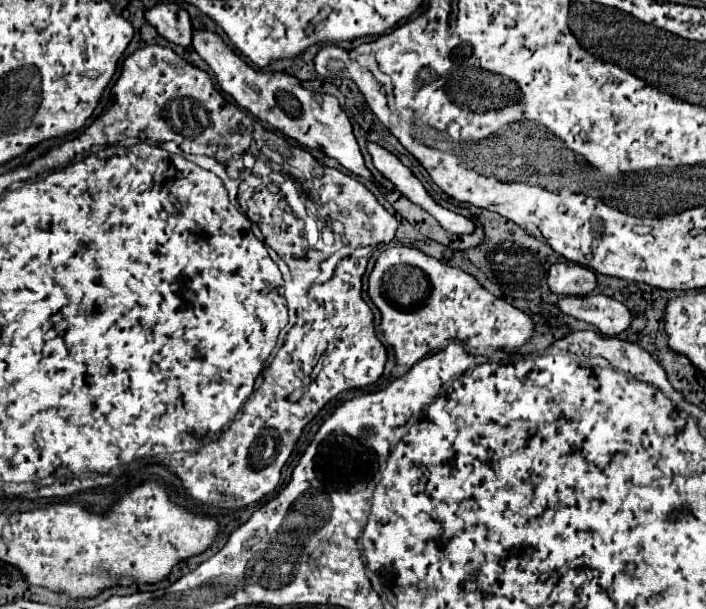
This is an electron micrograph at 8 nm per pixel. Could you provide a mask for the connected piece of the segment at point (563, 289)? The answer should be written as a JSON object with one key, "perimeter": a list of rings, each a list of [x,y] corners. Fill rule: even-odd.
{"perimeter":[[[574,262],[552,264],[548,272],[548,286],[558,296],[584,296],[596,288],[596,274]]]}

